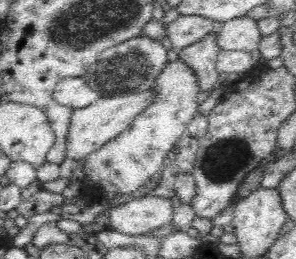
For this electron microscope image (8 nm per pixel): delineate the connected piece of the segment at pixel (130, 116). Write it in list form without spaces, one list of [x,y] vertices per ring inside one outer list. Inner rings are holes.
[[[154,90],[133,92],[122,97],[99,97],[90,105],[80,109],[73,109],[71,115],[70,129],[68,131],[68,151],[66,158],[80,161],[89,153],[100,149],[100,146],[108,143],[112,138],[120,135],[129,125],[142,113],[146,107],[150,107],[156,99]]]

